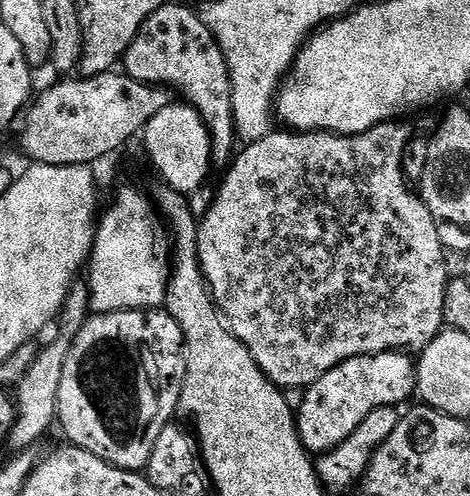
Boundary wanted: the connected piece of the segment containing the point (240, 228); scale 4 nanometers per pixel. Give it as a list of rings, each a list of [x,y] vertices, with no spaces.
[[[392,121],[376,125],[369,128],[366,133],[299,133],[296,131],[284,131],[285,133],[277,133],[278,131],[270,131],[263,139],[248,142],[244,146],[245,150],[238,152],[234,156],[231,164],[228,166],[229,174],[225,177],[225,182],[221,185],[221,190],[217,193],[217,198],[213,201],[213,206],[206,211],[205,217],[200,218],[197,227],[197,250],[199,251],[199,263],[201,270],[205,276],[205,281],[209,284],[209,290],[213,296],[213,302],[217,304],[217,308],[221,311],[221,316],[225,318],[225,323],[230,331],[247,347],[247,351],[251,351],[251,355],[255,359],[255,363],[259,363],[259,367],[264,371],[269,380],[282,390],[289,389],[304,390],[310,385],[314,385],[323,375],[327,375],[327,371],[331,371],[335,366],[342,365],[347,359],[352,357],[374,357],[376,353],[391,353],[394,351],[420,351],[425,346],[431,344],[436,339],[437,334],[441,332],[445,325],[445,287],[451,280],[451,274],[445,261],[445,248],[439,239],[438,227],[435,225],[434,217],[427,210],[426,205],[421,201],[416,192],[411,193],[407,190],[409,187],[408,180],[402,171],[402,155],[406,150],[408,142],[412,140],[413,134],[409,126],[401,126],[400,122]]]

